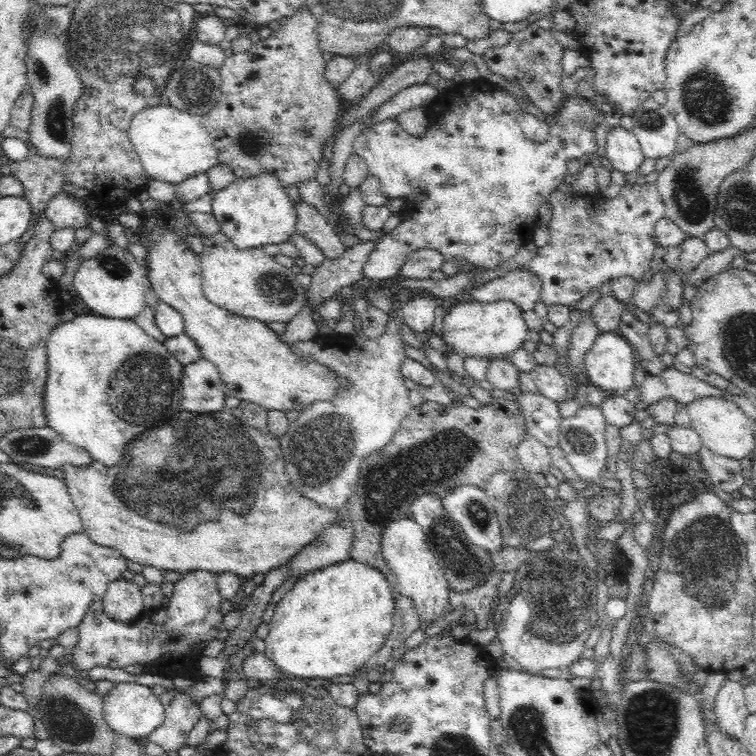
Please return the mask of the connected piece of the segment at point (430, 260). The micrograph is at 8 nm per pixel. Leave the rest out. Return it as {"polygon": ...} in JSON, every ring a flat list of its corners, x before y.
{"polygon":[[420,248,408,254,399,274,410,281,426,281,434,272,442,269,446,260,438,250]]}

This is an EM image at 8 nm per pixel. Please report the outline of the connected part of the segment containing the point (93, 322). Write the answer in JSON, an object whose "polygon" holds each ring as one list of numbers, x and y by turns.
{"polygon":[[90,314,75,316,73,320,63,321,55,326,45,344,47,354,47,374,46,382,43,386,43,413,47,421,47,426,55,430,64,439,64,442,70,443,72,446,85,450,92,461,100,462,102,466,116,466,122,463,124,459,123,450,136,435,157,426,162,426,170,416,174,416,181,410,180,402,180,376,184,364,178,362,166,349,163,343,149,337,142,331,139,325,135,324,132,319,122,318,106,318,100,315]]}

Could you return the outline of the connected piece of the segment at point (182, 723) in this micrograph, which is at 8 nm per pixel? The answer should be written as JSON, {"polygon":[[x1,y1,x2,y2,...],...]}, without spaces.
{"polygon":[[180,693,165,707,164,723,146,736,148,743,156,744,164,753,177,752,187,746,189,733,202,716,197,704,188,703,188,695]]}

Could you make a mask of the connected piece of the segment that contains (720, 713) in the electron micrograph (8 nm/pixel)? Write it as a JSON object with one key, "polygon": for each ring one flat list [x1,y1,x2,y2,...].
{"polygon":[[726,679,715,695,714,722,729,736,740,740,744,722,749,715,745,705,745,685,741,681]]}

